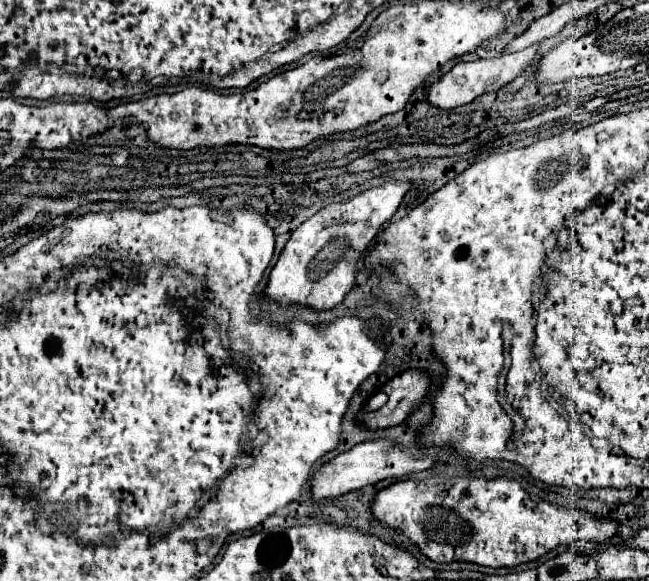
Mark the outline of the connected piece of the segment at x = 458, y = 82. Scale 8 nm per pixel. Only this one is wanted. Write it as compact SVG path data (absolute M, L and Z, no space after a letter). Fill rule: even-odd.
M535 43L523 51L517 51L517 53L503 53L499 57L477 59L473 63L457 63L449 73L445 73L441 77L439 83L435 83L431 87L427 101L435 107L441 107L441 109L455 109L459 105L467 105L471 101L475 101L483 93L495 93L501 87L505 87L507 83L511 83L513 79L517 79L525 69L533 67L535 59L537 59L537 51L539 51L539 45Z

